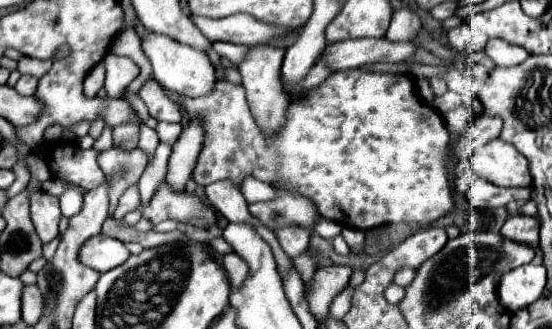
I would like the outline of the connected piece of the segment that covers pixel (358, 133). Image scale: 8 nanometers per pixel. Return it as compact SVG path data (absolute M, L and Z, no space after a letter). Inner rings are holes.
M363 67L331 73L305 99L289 103L285 125L273 135L263 135L259 125L255 125L243 85L217 81L209 95L197 99L183 97L179 103L191 117L203 115L205 119L205 143L193 173L195 183L201 187L223 179L241 187L243 179L253 175L263 183L309 197L325 219L361 231L391 223L429 227L453 207L445 169L449 133L439 111L435 113L415 95L415 83L409 75L373 73Z

